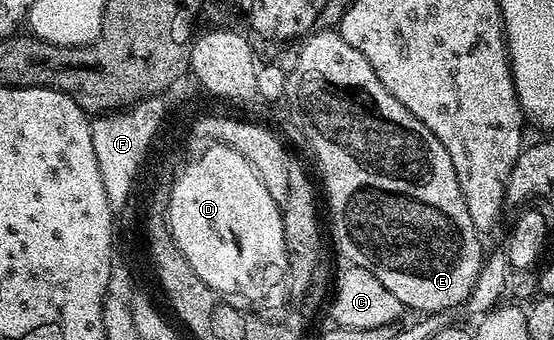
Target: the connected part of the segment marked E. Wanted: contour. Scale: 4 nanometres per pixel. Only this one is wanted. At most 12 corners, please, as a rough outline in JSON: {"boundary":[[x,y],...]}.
{"boundary":[[339,32],[284,97],[332,237],[420,311],[486,260],[442,143]]}

